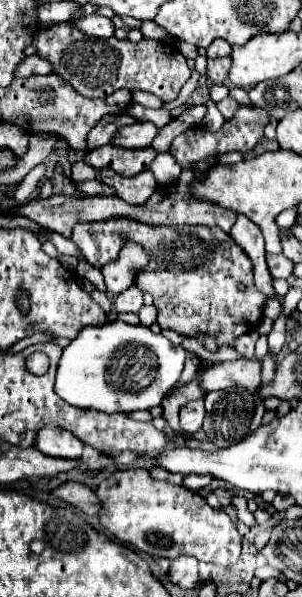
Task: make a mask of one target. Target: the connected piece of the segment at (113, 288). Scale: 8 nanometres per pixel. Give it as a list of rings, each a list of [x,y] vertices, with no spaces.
[[[131,240],[123,242],[123,248],[121,248],[117,260],[113,260],[101,268],[107,290],[111,294],[125,292],[129,286],[135,284],[137,274],[143,268],[147,268],[147,264],[149,264],[149,254],[139,244],[135,244]]]

